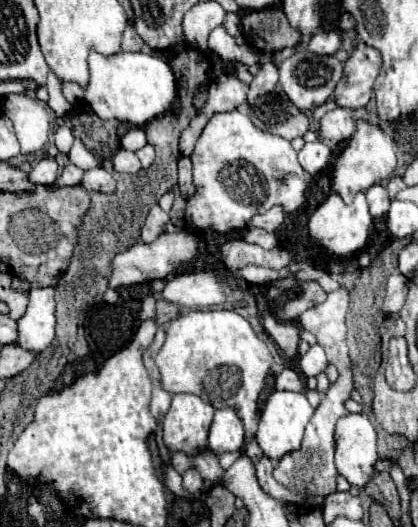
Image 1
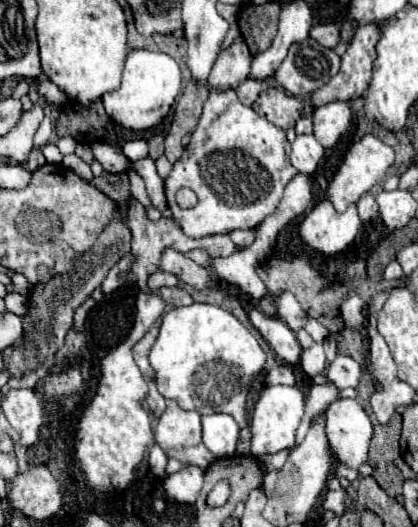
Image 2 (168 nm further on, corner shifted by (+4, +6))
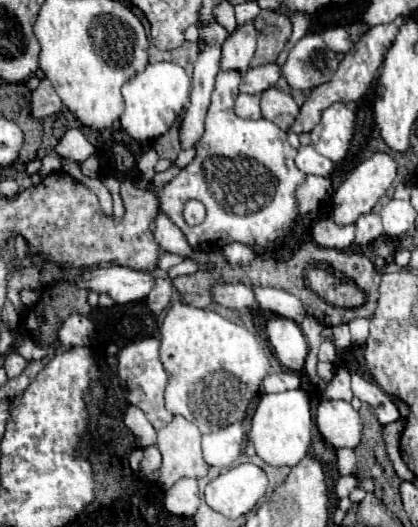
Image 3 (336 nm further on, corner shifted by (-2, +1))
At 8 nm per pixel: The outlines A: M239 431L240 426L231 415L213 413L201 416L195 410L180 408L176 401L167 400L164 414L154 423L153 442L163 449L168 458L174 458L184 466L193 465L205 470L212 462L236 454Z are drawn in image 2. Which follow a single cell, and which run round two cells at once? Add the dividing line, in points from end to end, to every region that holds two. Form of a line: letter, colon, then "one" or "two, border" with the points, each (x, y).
A: two, border (201, 416), (201, 441), (217, 459)

